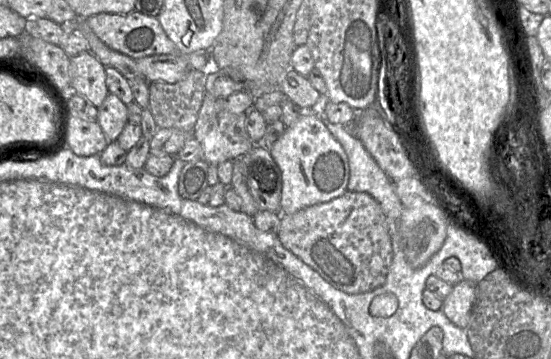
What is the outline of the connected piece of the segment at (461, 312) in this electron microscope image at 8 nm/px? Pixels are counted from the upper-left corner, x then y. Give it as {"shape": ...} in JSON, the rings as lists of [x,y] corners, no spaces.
{"shape":[[[463,279],[453,285],[451,293],[443,300],[442,311],[460,328],[466,328],[476,298],[476,285]]]}

